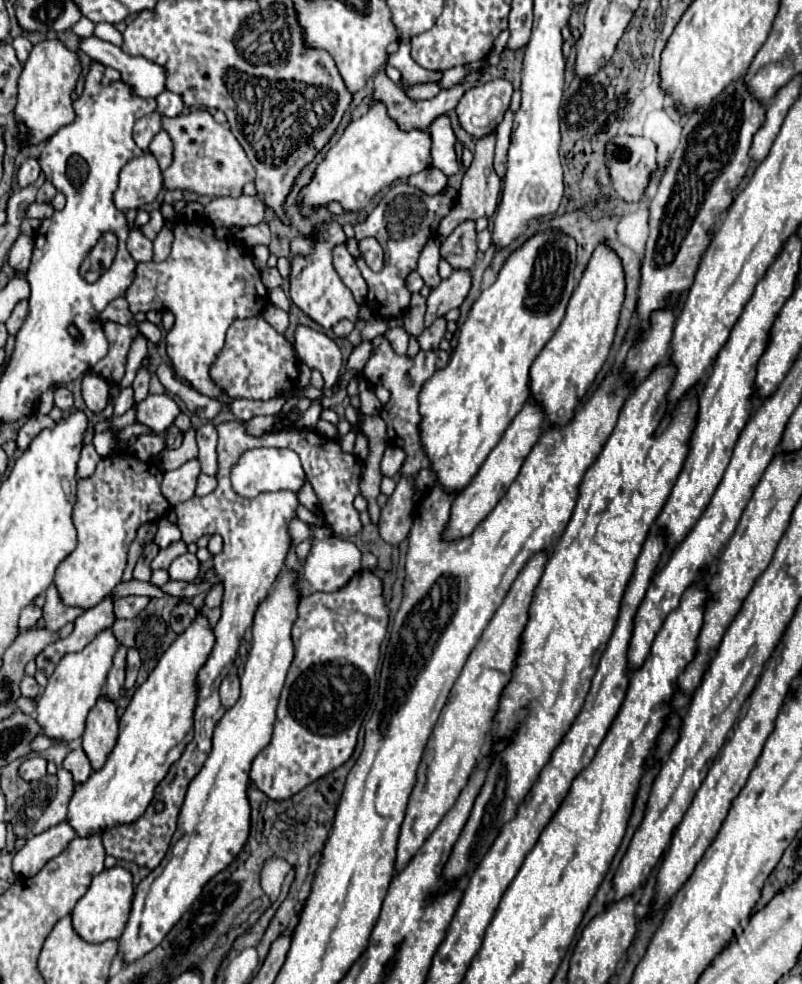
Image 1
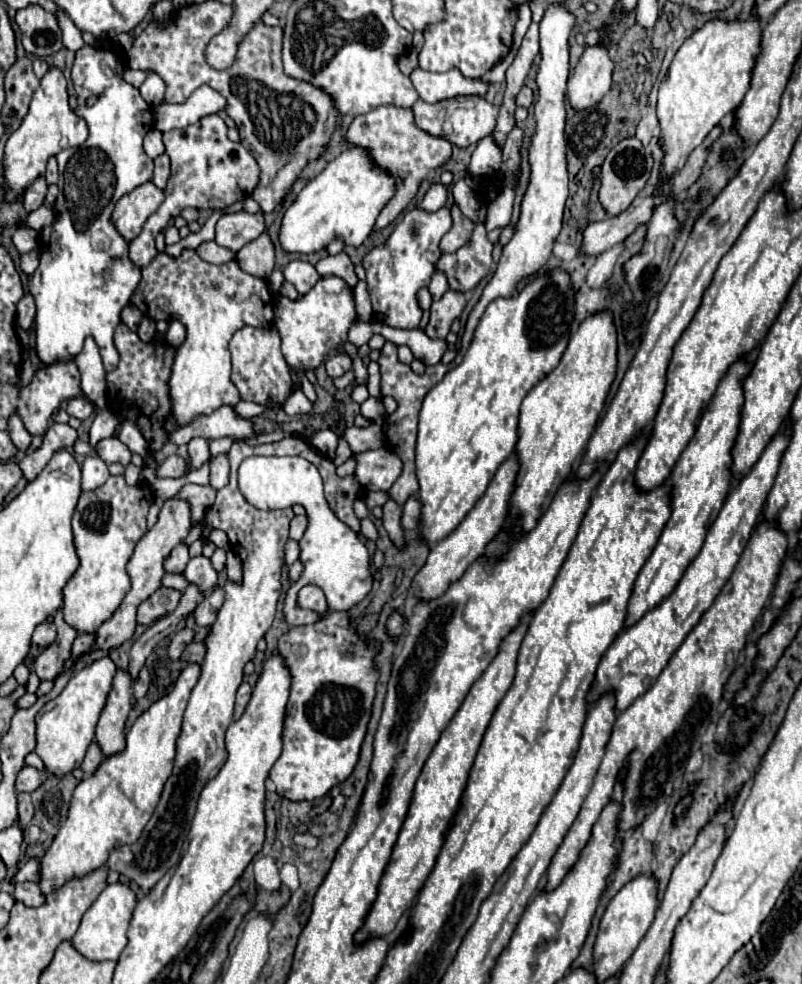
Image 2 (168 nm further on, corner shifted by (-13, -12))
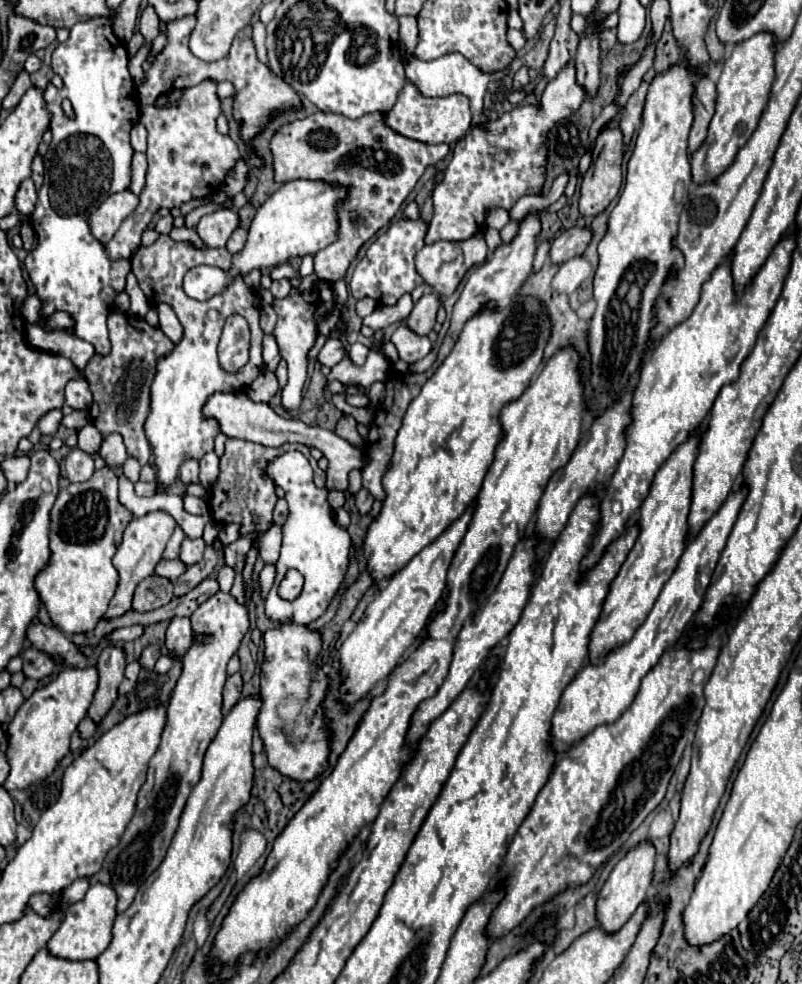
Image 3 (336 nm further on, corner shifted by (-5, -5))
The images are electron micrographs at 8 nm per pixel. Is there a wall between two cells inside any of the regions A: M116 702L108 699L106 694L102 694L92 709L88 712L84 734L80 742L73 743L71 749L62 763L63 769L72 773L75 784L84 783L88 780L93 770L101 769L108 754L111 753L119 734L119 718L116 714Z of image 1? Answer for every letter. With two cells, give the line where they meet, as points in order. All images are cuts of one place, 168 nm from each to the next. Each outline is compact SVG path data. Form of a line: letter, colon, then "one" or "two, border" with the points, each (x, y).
A: two, border (79, 742), (86, 756), (93, 769)

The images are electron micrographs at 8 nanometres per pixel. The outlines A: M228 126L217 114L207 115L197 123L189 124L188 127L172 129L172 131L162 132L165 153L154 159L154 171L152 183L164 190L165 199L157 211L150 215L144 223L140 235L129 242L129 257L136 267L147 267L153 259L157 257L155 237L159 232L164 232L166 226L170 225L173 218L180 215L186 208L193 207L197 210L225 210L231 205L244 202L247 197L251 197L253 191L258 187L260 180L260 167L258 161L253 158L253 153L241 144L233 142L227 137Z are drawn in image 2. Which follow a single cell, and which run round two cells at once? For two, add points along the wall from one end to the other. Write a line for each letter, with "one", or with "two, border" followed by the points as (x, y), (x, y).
A: two, border (165, 152), (169, 157), (170, 174), (164, 189)

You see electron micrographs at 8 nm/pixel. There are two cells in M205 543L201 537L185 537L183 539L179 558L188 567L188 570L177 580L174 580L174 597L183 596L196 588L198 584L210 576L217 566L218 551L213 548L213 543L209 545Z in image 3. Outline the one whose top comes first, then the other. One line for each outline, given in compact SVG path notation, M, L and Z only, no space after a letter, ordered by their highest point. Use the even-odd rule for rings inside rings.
M185 537L183 539L183 543L181 543L180 547L180 555L179 558L182 560L187 567L193 566L193 564L197 564L203 557L206 542L204 542L203 538L188 538Z
M213 543L206 545L201 560L197 564L193 564L193 566L188 566L185 574L179 576L177 580L174 580L174 597L187 594L187 592L196 588L198 584L201 584L205 578L210 576L219 560L217 553L218 551L213 548Z

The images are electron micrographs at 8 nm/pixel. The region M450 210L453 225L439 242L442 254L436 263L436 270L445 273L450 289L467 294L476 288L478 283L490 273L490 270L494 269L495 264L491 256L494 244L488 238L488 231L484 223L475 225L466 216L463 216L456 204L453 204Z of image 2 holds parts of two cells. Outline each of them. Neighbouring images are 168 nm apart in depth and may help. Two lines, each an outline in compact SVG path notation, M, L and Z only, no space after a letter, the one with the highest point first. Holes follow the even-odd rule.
M453 204L450 208L453 225L439 242L439 247L442 253L453 253L462 245L466 245L471 240L471 235L474 232L474 223L466 216L463 216L458 205Z
M474 224L471 240L453 253L442 253L436 270L445 273L450 289L467 294L494 269L493 246L485 224Z

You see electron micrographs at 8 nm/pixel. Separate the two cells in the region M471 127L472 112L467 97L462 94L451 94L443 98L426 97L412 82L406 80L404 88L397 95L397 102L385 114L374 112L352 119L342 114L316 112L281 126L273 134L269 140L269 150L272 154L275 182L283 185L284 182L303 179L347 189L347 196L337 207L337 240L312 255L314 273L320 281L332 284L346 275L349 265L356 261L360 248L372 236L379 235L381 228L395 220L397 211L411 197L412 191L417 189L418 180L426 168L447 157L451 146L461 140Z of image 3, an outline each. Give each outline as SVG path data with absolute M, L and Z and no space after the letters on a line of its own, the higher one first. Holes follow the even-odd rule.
M406 80L404 88L401 88L397 95L397 102L389 112L384 114L383 120L386 126L393 129L393 132L405 138L425 144L446 143L453 146L472 127L472 112L470 101L462 94L451 94L443 98L426 97L412 82Z
M316 112L281 126L269 140L275 182L283 185L284 182L303 179L347 189L347 196L337 207L337 240L312 255L314 273L325 283L332 284L346 275L349 265L356 261L360 248L372 236L379 235L381 228L395 220L397 211L403 207L406 199L411 197L412 191L417 189L418 180L426 168L442 161L451 151L451 145L446 143L425 144L393 132L392 128L385 125L383 116L384 114L374 112L352 119L342 114Z

